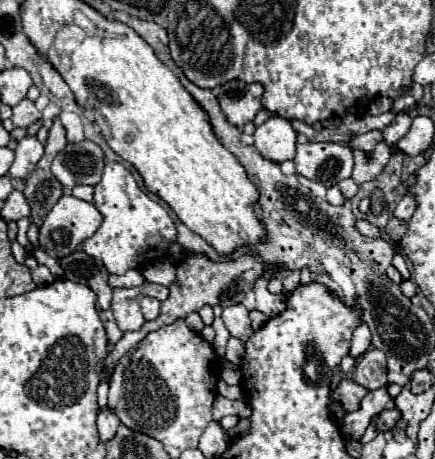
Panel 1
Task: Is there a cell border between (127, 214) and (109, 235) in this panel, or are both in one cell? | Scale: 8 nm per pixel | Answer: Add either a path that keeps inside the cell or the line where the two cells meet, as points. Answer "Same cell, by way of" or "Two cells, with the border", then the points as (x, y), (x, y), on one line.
Same cell, by way of (114, 222)

